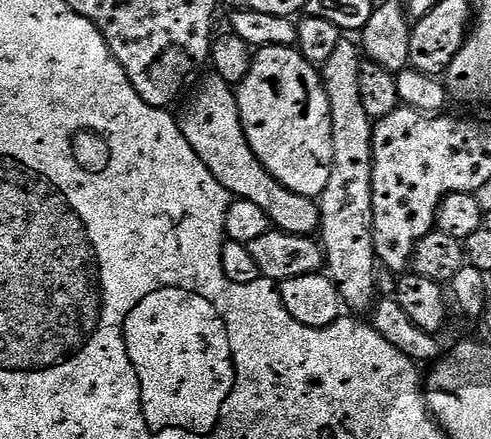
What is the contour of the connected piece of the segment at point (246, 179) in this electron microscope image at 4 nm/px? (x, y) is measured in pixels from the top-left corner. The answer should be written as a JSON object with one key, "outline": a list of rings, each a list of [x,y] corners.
{"outline":[[[208,73],[199,80],[198,86],[187,99],[179,108],[181,111],[178,111],[180,132],[182,137],[186,137],[186,141],[190,141],[190,149],[198,153],[200,163],[206,165],[210,173],[214,173],[217,184],[235,198],[254,201],[254,205],[258,205],[258,209],[266,213],[269,224],[275,230],[315,236],[320,230],[320,209],[317,200],[296,195],[283,187],[252,152],[240,120],[233,84],[222,81],[222,77],[214,73]]]}

